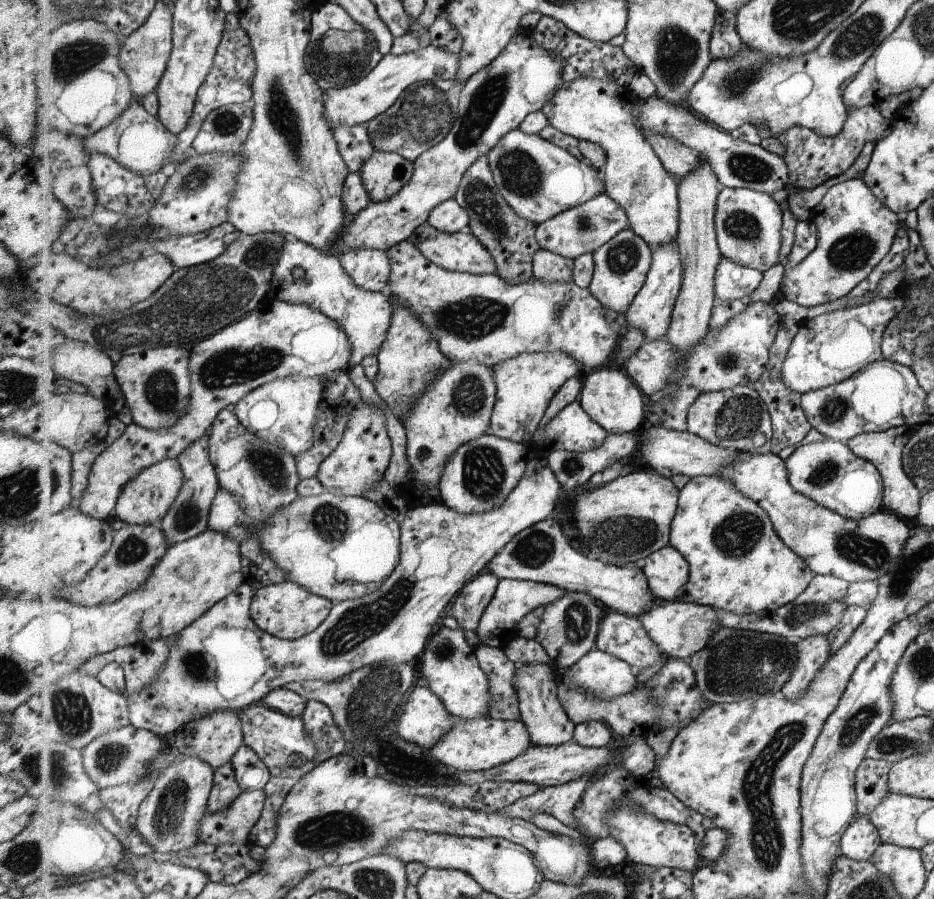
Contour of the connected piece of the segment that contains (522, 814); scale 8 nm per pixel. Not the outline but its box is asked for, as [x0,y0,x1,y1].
[497,776,593,829]

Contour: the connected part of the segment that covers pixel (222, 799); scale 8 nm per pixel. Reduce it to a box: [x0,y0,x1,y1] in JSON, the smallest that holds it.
[208,764,243,814]

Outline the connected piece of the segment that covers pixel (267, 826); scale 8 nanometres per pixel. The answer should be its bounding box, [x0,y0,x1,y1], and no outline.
[240,702,317,847]

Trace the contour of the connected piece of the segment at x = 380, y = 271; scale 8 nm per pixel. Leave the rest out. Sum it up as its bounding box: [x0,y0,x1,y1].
[340,250,392,292]

